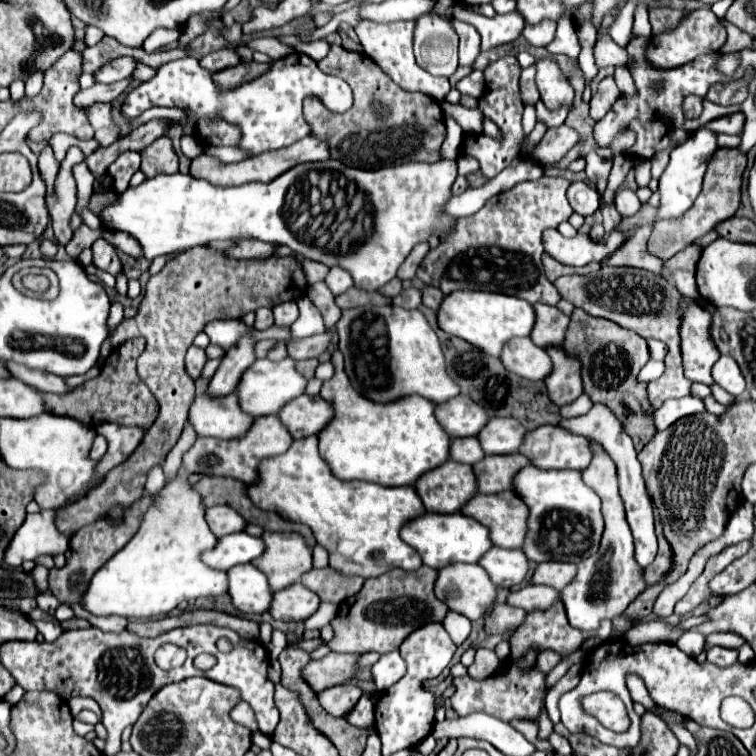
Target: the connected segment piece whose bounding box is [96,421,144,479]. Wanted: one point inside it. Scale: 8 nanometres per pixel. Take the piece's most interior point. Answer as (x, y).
(122, 439)

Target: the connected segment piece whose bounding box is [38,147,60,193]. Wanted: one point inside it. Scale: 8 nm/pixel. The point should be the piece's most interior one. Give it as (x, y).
(47, 162)

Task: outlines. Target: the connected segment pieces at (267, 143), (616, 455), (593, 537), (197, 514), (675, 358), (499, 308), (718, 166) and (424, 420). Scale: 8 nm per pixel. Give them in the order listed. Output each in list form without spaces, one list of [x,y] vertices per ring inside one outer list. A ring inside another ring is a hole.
[[[290,53],[274,61],[264,75],[234,89],[220,89],[214,83],[210,71],[200,67],[196,59],[184,57],[160,65],[154,79],[132,89],[122,105],[122,113],[134,119],[150,107],[176,107],[192,113],[196,121],[214,121],[220,117],[240,129],[240,141],[236,147],[246,151],[248,157],[256,157],[264,151],[290,147],[310,133],[310,125],[302,115],[302,101],[306,95],[320,97],[330,111],[342,113],[352,107],[352,93],[348,93],[348,85],[340,77],[324,75],[316,61],[302,53]]]
[[[594,405],[592,411],[588,415],[582,415],[582,417],[576,417],[576,419],[562,419],[560,423],[562,427],[574,431],[574,433],[582,433],[582,435],[588,435],[596,441],[600,441],[608,455],[612,455],[612,461],[616,463],[616,469],[618,469],[618,483],[620,483],[620,497],[624,501],[624,509],[626,509],[626,519],[628,519],[628,525],[632,529],[632,535],[634,535],[634,547],[636,547],[636,561],[642,565],[642,567],[648,567],[654,557],[656,557],[656,551],[658,551],[658,543],[656,543],[656,533],[654,533],[654,513],[652,513],[652,501],[646,493],[646,487],[644,487],[644,479],[642,479],[642,469],[640,469],[640,463],[638,463],[638,457],[636,457],[636,449],[632,445],[632,439],[624,433],[624,429],[620,427],[620,421],[612,415],[612,411],[608,411],[608,407],[605,405]]]
[[[524,467],[524,471],[516,475],[516,493],[520,493],[524,503],[530,507],[530,529],[522,547],[530,561],[580,563],[598,551],[604,533],[600,497],[584,483],[580,471],[546,471],[538,467]]]
[[[180,465],[176,477],[166,479],[166,485],[152,497],[152,505],[144,513],[140,529],[136,535],[118,551],[102,569],[96,571],[92,583],[88,587],[88,595],[84,595],[84,609],[94,615],[120,615],[120,617],[156,617],[166,615],[176,609],[182,601],[190,599],[220,599],[228,595],[228,575],[226,571],[218,571],[208,567],[202,561],[202,553],[214,549],[218,537],[210,531],[206,521],[206,505],[198,491],[194,491],[192,483],[188,481],[190,473],[184,465]]]
[[[602,267],[590,275],[564,275],[554,281],[560,295],[568,299],[574,307],[584,309],[592,317],[602,317],[636,331],[646,339],[660,339],[668,345],[666,371],[660,379],[648,383],[648,395],[654,409],[658,409],[666,399],[678,399],[690,395],[692,381],[682,373],[682,355],[680,355],[680,305],[684,295],[664,277],[654,275],[644,269],[634,267]]]
[[[456,291],[448,295],[438,309],[438,325],[442,331],[480,347],[488,355],[498,355],[498,357],[502,353],[502,347],[510,339],[530,337],[534,323],[536,323],[536,313],[528,301],[502,293]]]
[[[718,149],[708,161],[704,185],[694,205],[682,215],[682,219],[670,219],[656,223],[648,239],[648,251],[666,261],[678,251],[682,251],[686,245],[694,243],[698,237],[712,231],[718,223],[730,219],[740,205],[740,185],[742,185],[744,169],[746,169],[746,155],[740,155],[740,151],[736,149]]]
[[[340,351],[332,355],[336,373],[330,381],[324,381],[320,395],[334,403],[336,397],[336,419],[320,431],[320,453],[332,467],[332,473],[342,481],[364,479],[386,487],[414,485],[424,473],[440,467],[450,459],[450,435],[440,427],[434,417],[434,403],[410,395],[400,403],[378,405],[368,403],[362,395],[356,395],[346,373]]]

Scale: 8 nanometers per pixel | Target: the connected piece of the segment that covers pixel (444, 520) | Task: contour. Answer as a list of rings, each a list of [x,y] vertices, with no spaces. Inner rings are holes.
[[[424,513],[420,519],[408,521],[402,527],[400,537],[408,541],[410,547],[414,547],[420,553],[424,565],[432,569],[442,569],[450,563],[478,563],[482,555],[492,547],[488,527],[484,527],[476,519],[466,517],[462,513],[456,513],[456,515]]]

